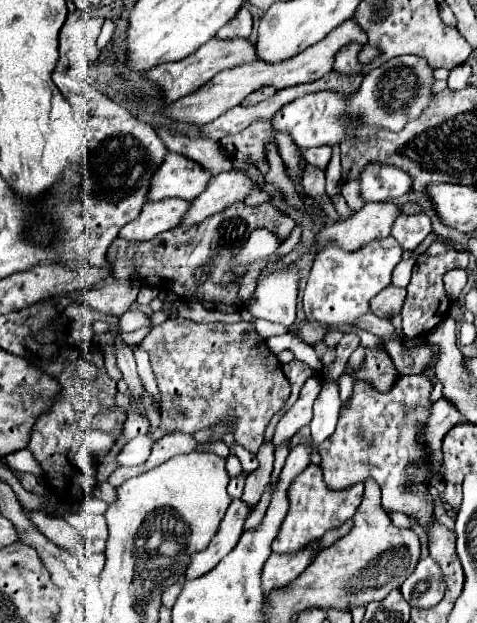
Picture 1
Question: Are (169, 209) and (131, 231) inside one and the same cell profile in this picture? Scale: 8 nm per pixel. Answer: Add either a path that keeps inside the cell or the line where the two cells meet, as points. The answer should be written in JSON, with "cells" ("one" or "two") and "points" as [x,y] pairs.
{"cells":"one","points":[[147,216]]}

